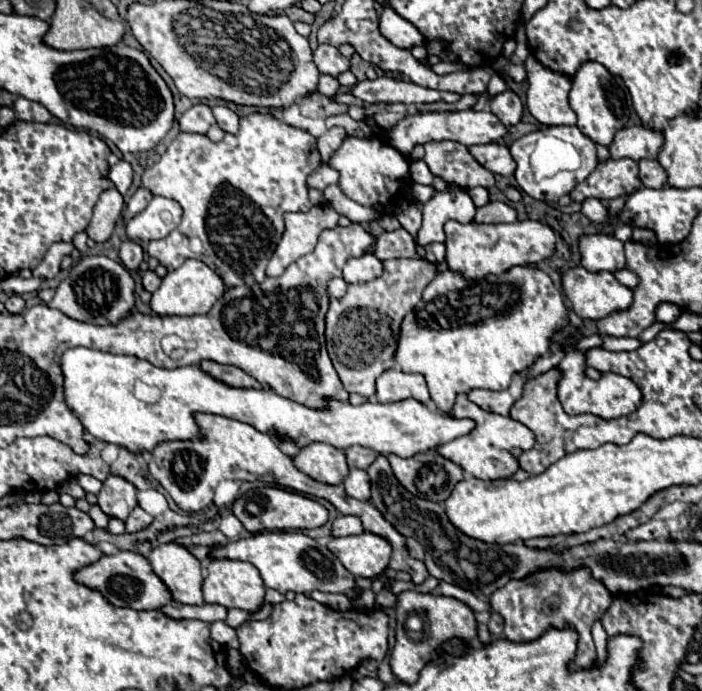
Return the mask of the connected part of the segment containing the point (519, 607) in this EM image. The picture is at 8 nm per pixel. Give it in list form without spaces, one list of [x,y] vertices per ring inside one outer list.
[[[574,566],[570,572],[562,570],[562,568],[542,568],[536,570],[534,574],[528,574],[522,580],[508,580],[506,586],[498,588],[492,596],[490,596],[490,606],[494,612],[498,612],[504,618],[504,634],[510,642],[532,642],[536,638],[540,638],[546,630],[550,628],[572,628],[578,634],[578,650],[574,660],[568,664],[570,672],[578,672],[578,670],[588,670],[594,660],[596,660],[596,648],[594,648],[594,640],[592,640],[592,624],[596,620],[602,618],[602,614],[608,610],[612,602],[612,594],[610,590],[600,582],[592,578],[592,572],[586,566]]]

